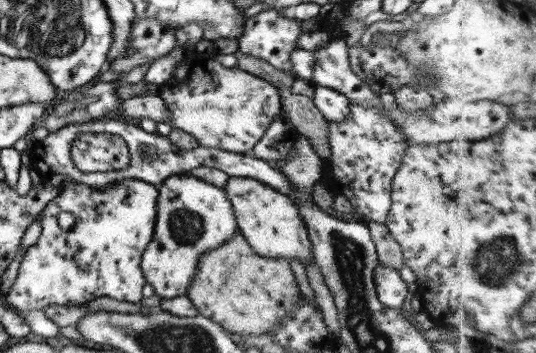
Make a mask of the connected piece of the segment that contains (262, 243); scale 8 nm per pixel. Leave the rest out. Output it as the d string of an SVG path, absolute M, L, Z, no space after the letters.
M228 177L222 189L237 218L239 232L253 252L265 258L295 259L303 266L314 262L312 245L301 214L287 195L247 177Z

